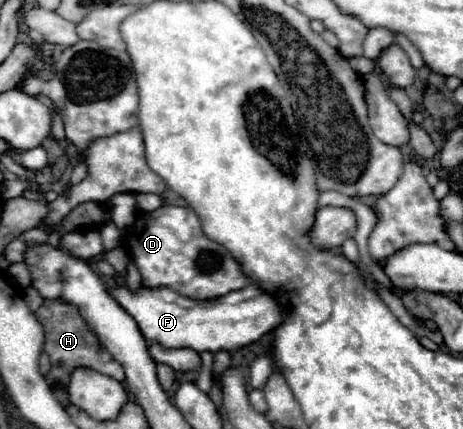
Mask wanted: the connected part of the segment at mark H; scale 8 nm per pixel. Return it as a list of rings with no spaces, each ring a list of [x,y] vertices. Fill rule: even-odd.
[[[45,301],[35,311],[35,317],[39,319],[39,323],[45,329],[45,351],[51,357],[51,371],[47,375],[49,385],[63,385],[65,387],[69,383],[71,371],[77,369],[77,367],[95,369],[95,371],[99,371],[103,375],[109,375],[117,381],[125,379],[123,367],[105,351],[105,347],[91,333],[91,329],[81,319],[81,315],[77,313],[75,307],[69,307],[67,303],[61,303],[61,301]]]

